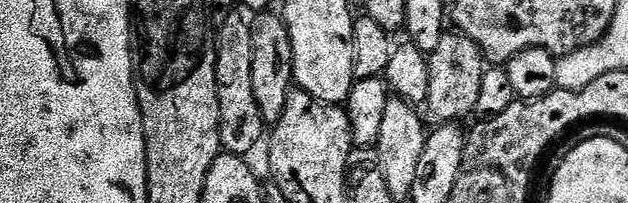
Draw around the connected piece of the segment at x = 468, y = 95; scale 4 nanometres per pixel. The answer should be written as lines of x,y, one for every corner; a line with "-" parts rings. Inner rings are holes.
447,33
436,47
427,55
429,61
429,98
427,100
427,108
429,107
428,118
434,119
437,125
453,125
464,115
473,115
477,110
477,102
479,101
479,84
483,82
483,73
487,66
487,60
482,55
481,50
475,45
475,41
471,41
465,35
460,33

